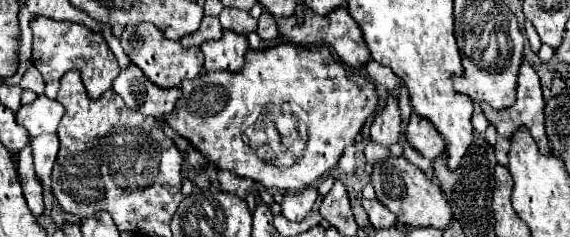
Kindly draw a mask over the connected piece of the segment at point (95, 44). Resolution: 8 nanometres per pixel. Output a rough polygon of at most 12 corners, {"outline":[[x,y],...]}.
{"outline":[[30,21],[44,81],[80,71],[90,99],[120,67],[102,33],[82,23]]}

